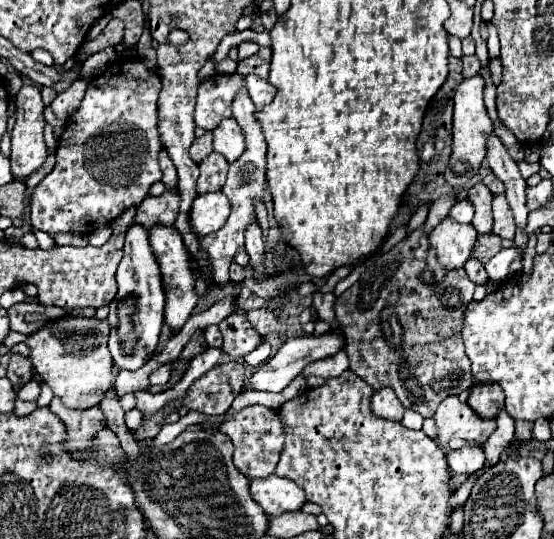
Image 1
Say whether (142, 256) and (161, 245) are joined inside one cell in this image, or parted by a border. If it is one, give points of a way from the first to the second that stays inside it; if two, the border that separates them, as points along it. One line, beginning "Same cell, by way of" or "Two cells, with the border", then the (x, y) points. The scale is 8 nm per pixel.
Two cells, with the border (149, 231), (150, 246), (160, 267), (162, 286), (165, 292), (165, 323)

